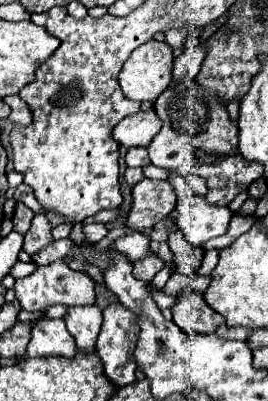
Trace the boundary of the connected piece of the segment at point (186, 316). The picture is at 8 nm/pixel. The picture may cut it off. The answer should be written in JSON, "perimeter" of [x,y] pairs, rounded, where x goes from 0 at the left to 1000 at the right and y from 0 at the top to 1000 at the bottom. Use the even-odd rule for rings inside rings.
{"perimeter":[[[679,731],[664,741],[664,761],[642,766],[642,786],[649,800],[716,835],[799,830],[836,805],[836,791],[791,776],[746,731]]]}

